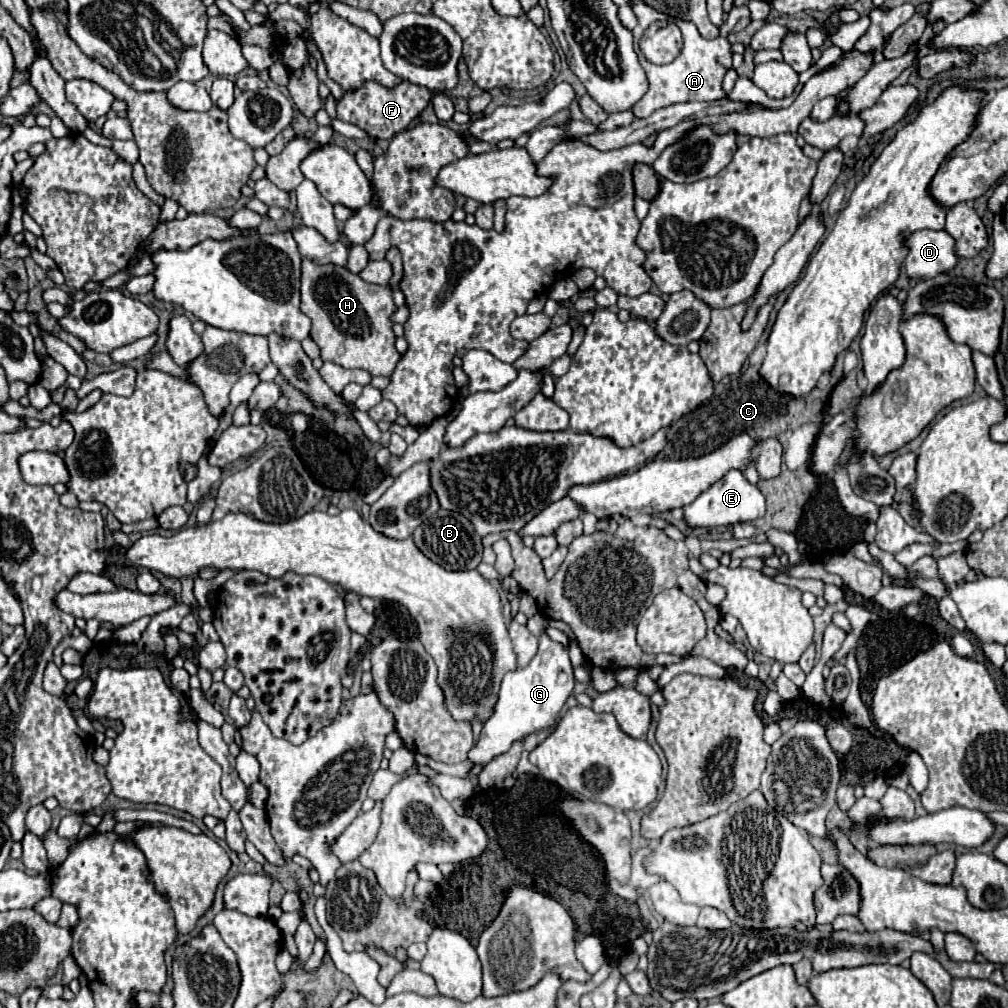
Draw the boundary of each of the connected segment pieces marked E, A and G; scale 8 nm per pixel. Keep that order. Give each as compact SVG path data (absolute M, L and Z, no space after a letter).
M730 470L724 478L712 484L706 492L702 492L692 504L684 506L682 510L684 510L684 520L690 528L720 528L762 518L766 504L758 486L752 486L740 470Z
M634 2L632 8L634 8L636 16L638 16L638 26L632 30L632 34L634 34L634 50L638 54L638 60L642 62L642 68L646 72L646 76L648 76L648 82L650 82L650 88L644 94L644 98L638 100L638 104L632 108L636 118L646 118L654 110L660 110L664 106L678 104L678 102L710 102L710 100L720 100L720 98L726 96L726 92L722 90L722 80L724 80L724 74L728 72L728 68L732 66L732 52L730 52L730 44L728 44L726 38L714 38L714 40L706 42L706 38L698 38L698 34L690 34L690 22L676 20L676 26L682 30L682 38L684 38L682 52L678 54L678 58L674 62L658 66L658 64L652 64L652 62L648 62L644 58L644 54L638 48L638 42L640 42L642 32L654 20L660 20L662 14L656 12L654 8L646 6L644 2Z
M542 634L538 654L532 658L532 662L526 668L508 672L502 680L494 714L484 722L480 742L468 752L468 758L474 764L478 764L474 772L478 772L480 766L490 762L494 756L504 754L514 740L520 740L532 732L538 732L554 724L562 706L566 704L566 700L572 696L572 690L574 690L576 680L572 670L574 668L570 664L568 648L560 642L550 640L546 634Z

